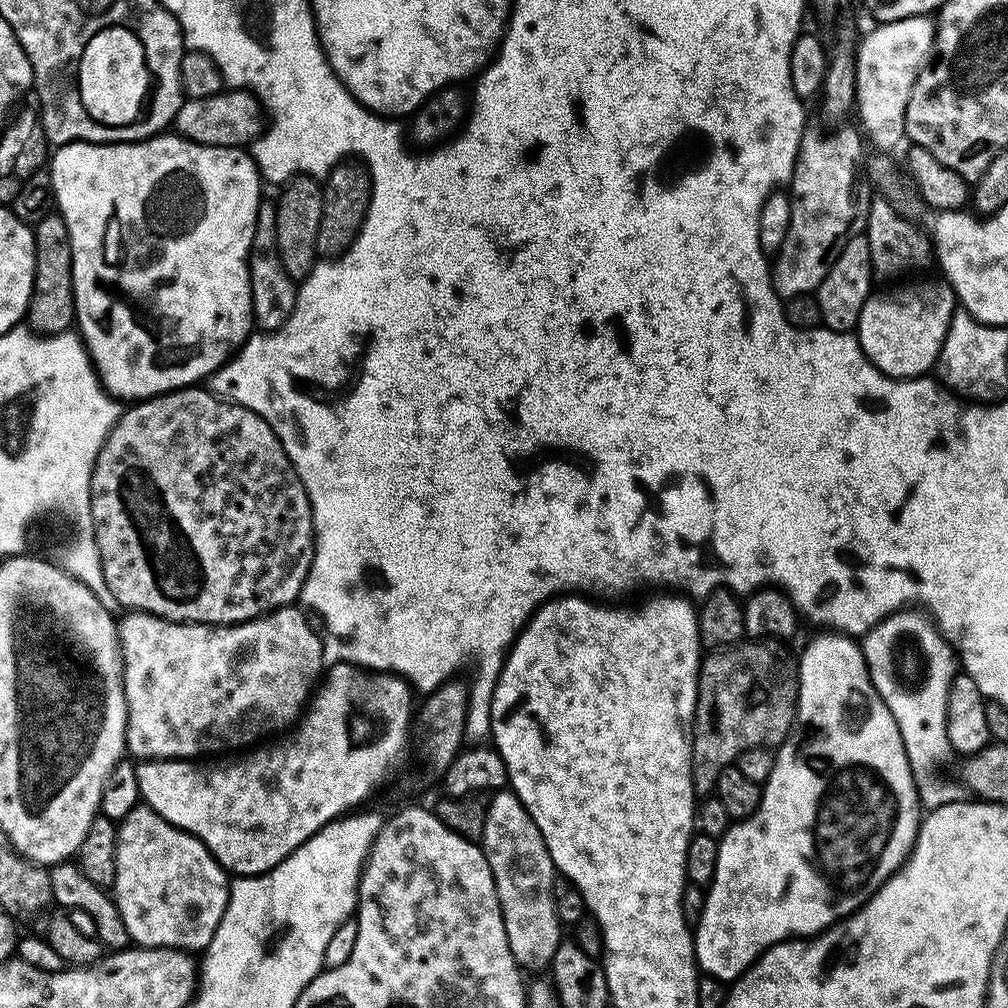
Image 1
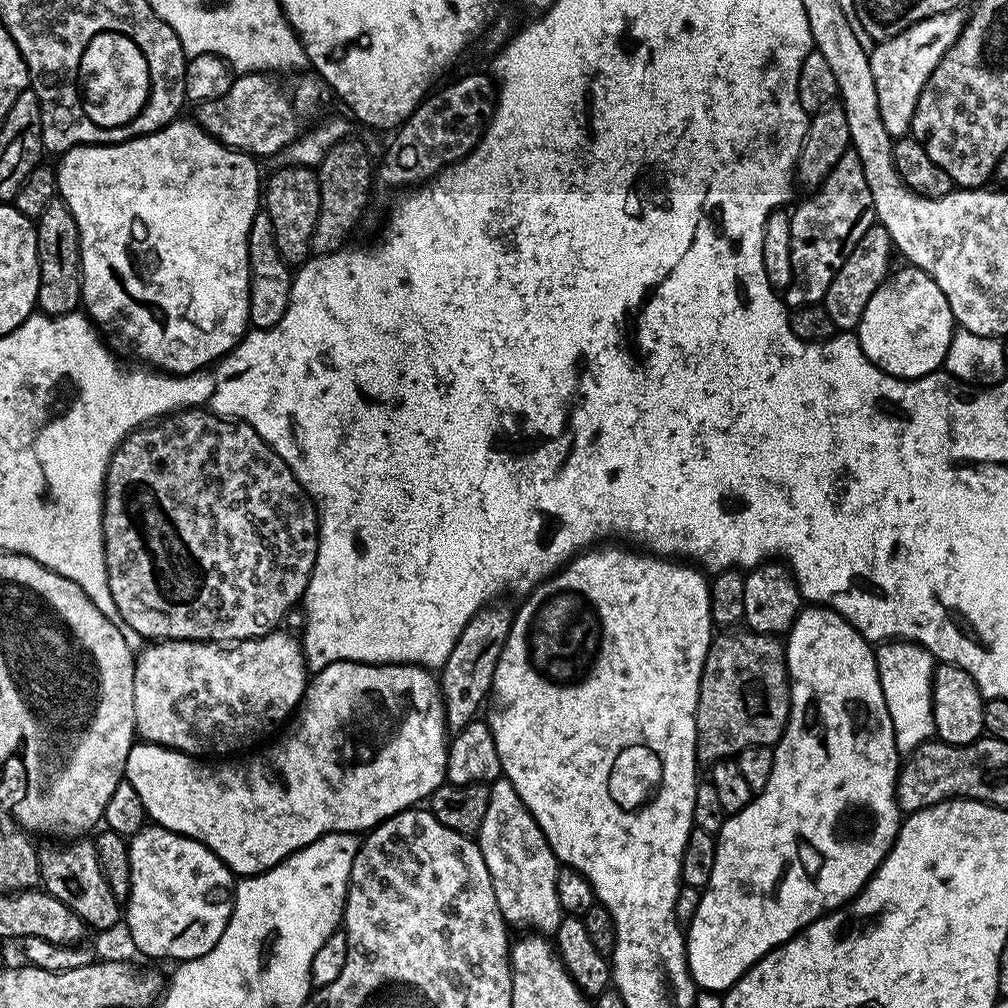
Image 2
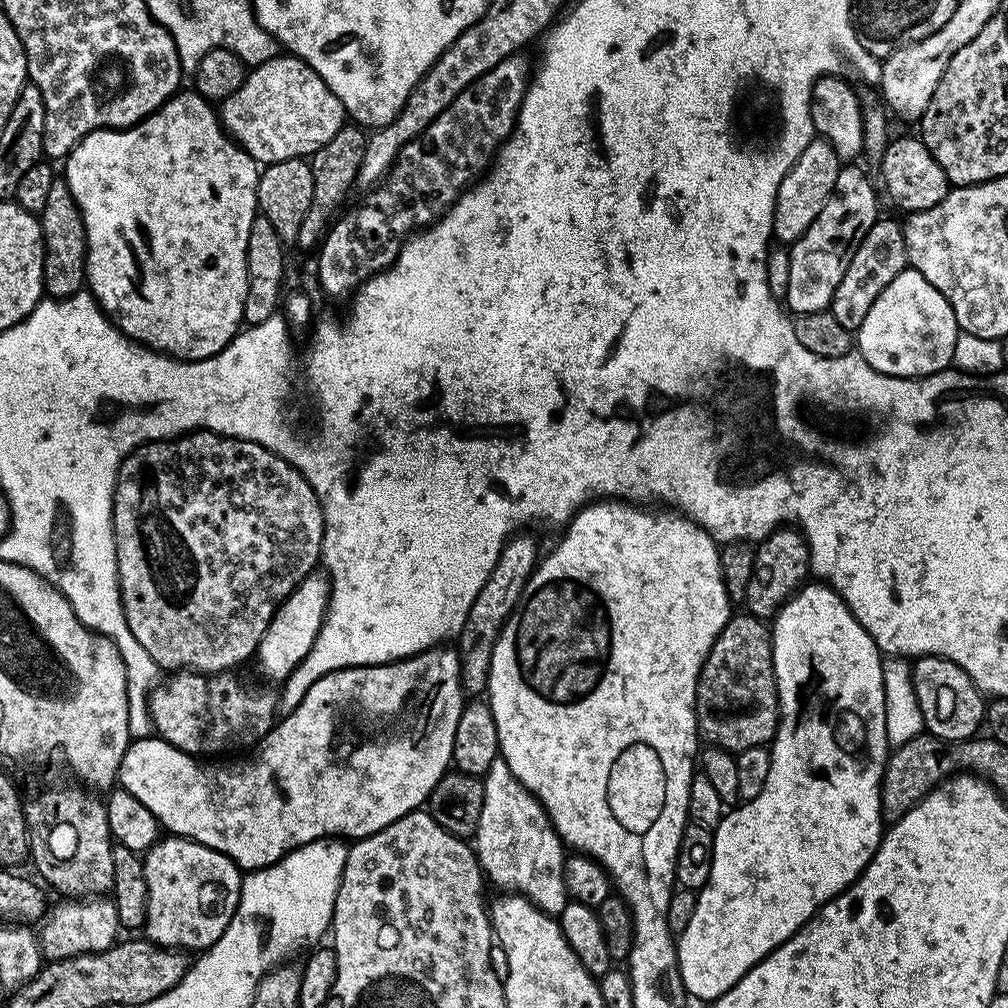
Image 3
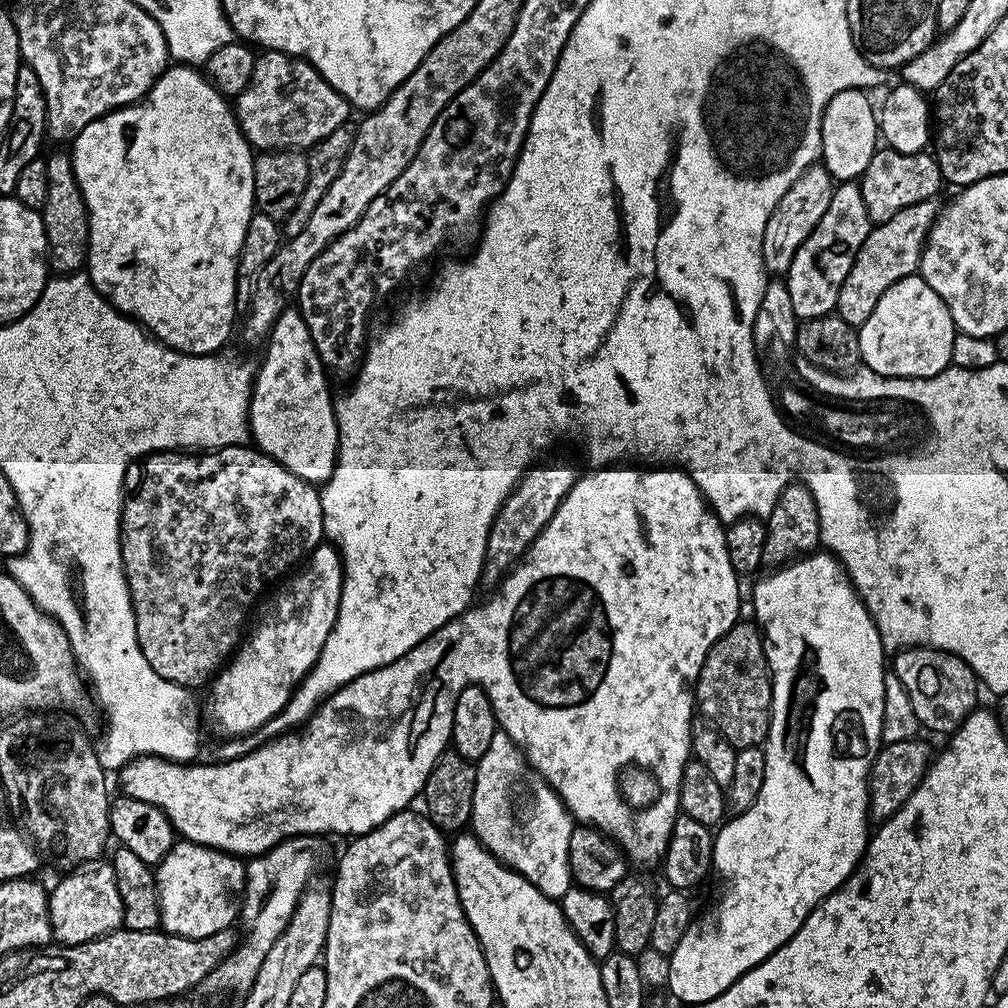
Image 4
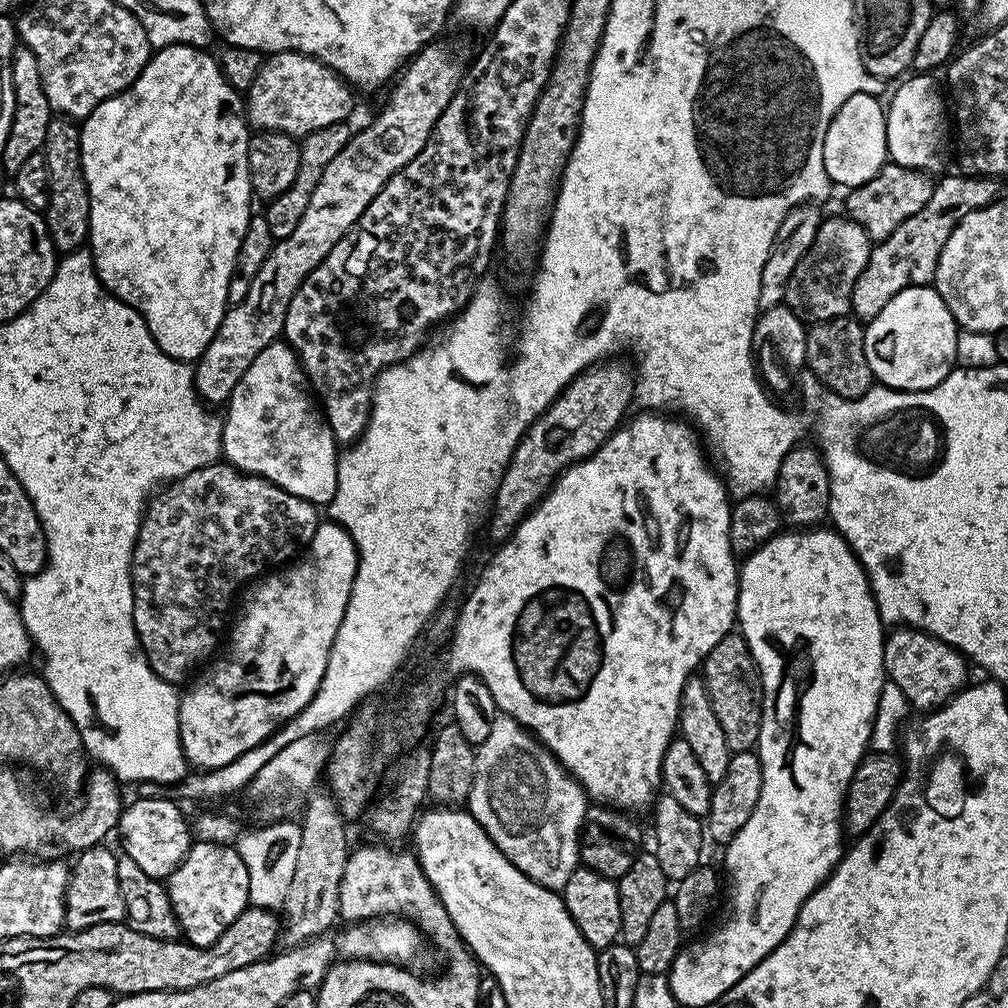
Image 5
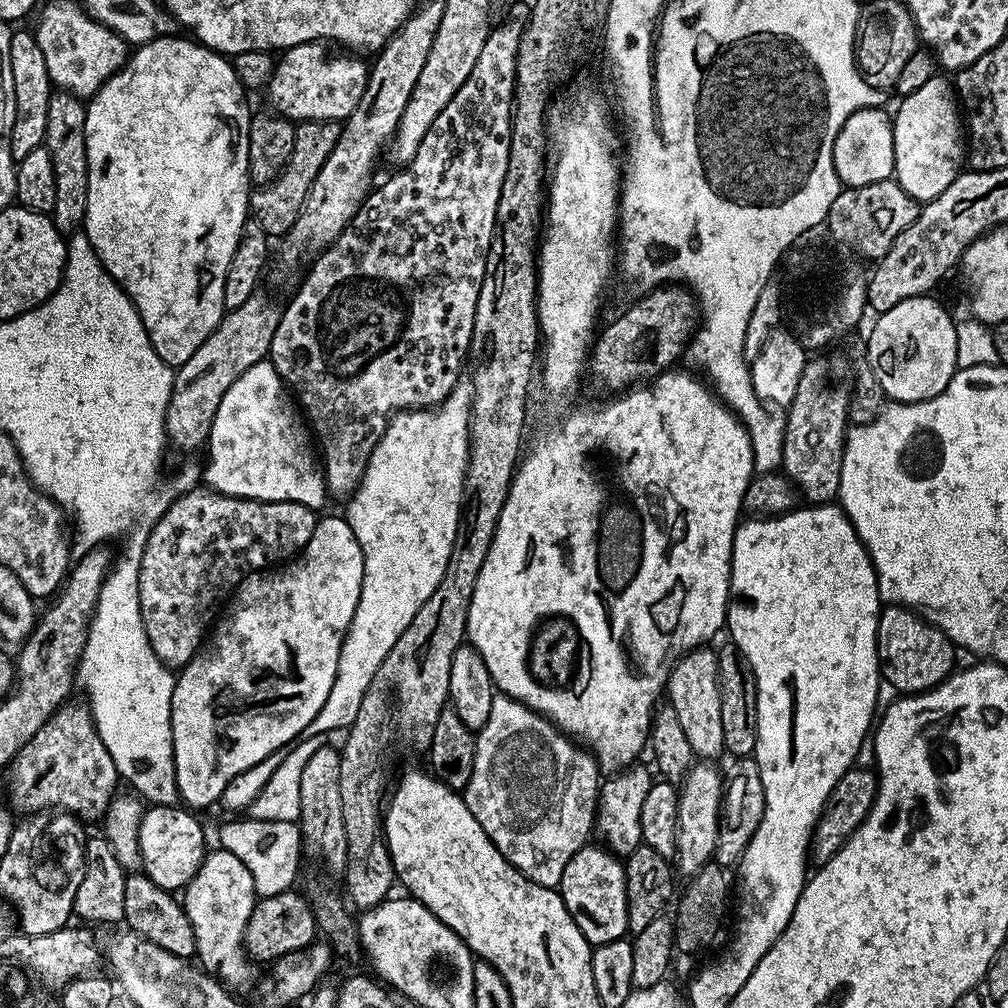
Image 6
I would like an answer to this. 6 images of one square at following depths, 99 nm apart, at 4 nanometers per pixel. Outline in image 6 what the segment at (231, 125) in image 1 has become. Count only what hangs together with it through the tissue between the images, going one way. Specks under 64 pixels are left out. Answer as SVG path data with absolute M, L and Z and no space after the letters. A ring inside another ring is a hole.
M320 42L299 44L287 49L277 59L276 69L268 83L266 95L272 99L273 105L271 104L271 107L279 115L285 116L287 120L293 122L303 122L305 120L339 120L343 122L348 119L348 115L358 106L358 102L362 102L362 94L368 85L369 65L367 63L363 64L359 60L359 58L361 59L359 55L344 54L348 56L331 56L324 48L327 47Z

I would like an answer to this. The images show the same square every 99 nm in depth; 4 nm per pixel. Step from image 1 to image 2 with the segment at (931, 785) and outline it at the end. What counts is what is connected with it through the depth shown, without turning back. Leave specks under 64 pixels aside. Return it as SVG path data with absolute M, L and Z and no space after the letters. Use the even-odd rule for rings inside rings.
M890 640L875 649L878 682L890 710L897 753L907 754L933 739L936 727L932 717L932 674L934 661L921 644L912 640Z

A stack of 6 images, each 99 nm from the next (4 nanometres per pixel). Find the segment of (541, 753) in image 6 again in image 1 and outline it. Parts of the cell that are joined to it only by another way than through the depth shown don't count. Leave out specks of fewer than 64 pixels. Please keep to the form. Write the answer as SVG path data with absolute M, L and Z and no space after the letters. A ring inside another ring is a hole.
M501 790L488 800L486 826L482 837L482 847L490 862L490 870L494 874L496 893L500 903L500 913L506 926L506 942L510 942L510 954L514 954L521 969L547 969L554 958L554 950L558 950L562 939L562 925L554 910L554 894L552 883L558 879L556 867L552 865L550 850L546 850L546 842L534 826L534 818L522 806L522 802L511 790Z

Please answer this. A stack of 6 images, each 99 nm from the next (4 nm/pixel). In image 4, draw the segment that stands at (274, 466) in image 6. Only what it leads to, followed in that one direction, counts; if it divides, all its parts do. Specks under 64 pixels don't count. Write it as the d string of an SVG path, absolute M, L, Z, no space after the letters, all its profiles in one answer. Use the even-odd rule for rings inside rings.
M299 307L285 308L267 338L264 361L255 369L248 430L255 447L276 460L290 474L313 486L323 486L336 465L340 431L334 395L328 389L329 373L314 350Z

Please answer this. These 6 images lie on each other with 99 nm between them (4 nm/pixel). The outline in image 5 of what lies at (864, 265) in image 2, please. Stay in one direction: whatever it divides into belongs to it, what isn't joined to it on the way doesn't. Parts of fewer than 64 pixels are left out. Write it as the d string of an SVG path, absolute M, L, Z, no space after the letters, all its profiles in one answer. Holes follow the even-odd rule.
M941 175L941 180L935 181L930 202L926 202L926 206L922 206L922 210L918 210L914 218L906 218L906 222L902 222L902 226L898 226L898 230L894 230L890 238L873 243L866 270L858 274L858 282L854 282L852 291L851 315L857 320L873 320L886 307L886 302L890 302L890 298L894 298L894 294L902 290L931 285L936 275L938 258L942 254L942 246L946 246L946 238L950 238L954 226L958 226L958 222L962 222L966 214L991 204L1001 195L999 179L955 175Z

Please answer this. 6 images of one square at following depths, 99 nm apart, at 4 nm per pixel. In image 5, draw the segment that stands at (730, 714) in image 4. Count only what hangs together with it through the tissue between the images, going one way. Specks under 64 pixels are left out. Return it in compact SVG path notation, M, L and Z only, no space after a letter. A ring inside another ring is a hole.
M739 631L726 633L722 642L708 652L702 665L702 679L710 694L710 706L714 706L714 714L726 734L726 746L730 746L732 753L753 751L760 742L764 705L760 671L750 654L750 646Z

